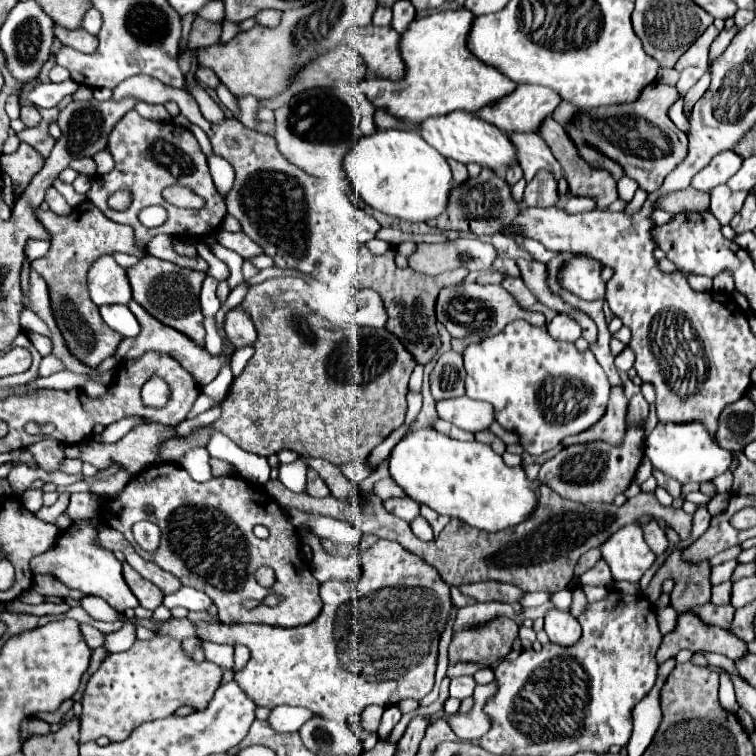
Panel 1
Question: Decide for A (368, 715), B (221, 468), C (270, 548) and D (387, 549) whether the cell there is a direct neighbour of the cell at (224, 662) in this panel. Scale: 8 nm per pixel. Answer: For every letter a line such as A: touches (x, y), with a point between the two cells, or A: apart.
A: apart
B: apart
C: apart
D: touches (217, 642)

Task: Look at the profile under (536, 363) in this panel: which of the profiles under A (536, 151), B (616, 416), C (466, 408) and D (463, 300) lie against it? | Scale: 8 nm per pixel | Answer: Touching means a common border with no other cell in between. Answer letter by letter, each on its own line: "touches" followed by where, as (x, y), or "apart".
A: apart
B: touches (596, 423)
C: touches (483, 401)
D: touches (513, 321)

